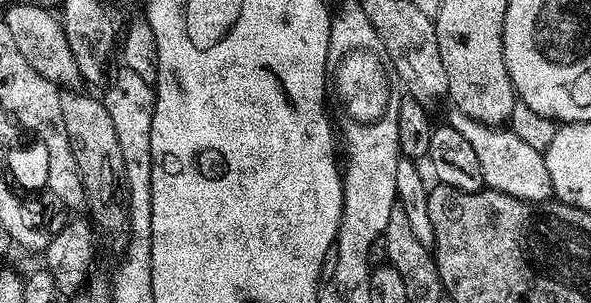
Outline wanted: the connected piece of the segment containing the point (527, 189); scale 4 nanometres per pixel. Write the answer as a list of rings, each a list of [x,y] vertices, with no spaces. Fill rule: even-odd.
[[[456,109],[450,112],[448,126],[463,133],[467,145],[471,145],[471,150],[479,161],[482,184],[486,188],[527,199],[532,203],[546,202],[553,195],[545,156],[538,148],[527,145],[527,141],[519,141],[519,137],[515,137],[515,133],[504,126],[480,123]]]

